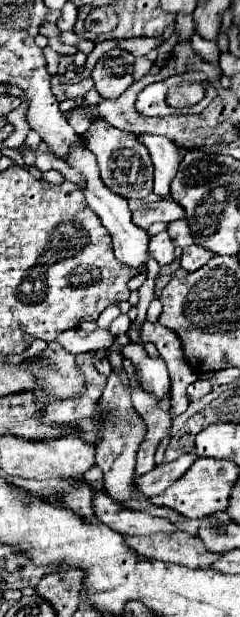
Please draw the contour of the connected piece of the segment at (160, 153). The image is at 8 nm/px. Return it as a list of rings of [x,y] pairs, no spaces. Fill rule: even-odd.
[[[136,135],[138,141],[146,145],[154,163],[154,193],[166,197],[170,191],[170,181],[174,179],[180,165],[178,147],[160,135]]]

